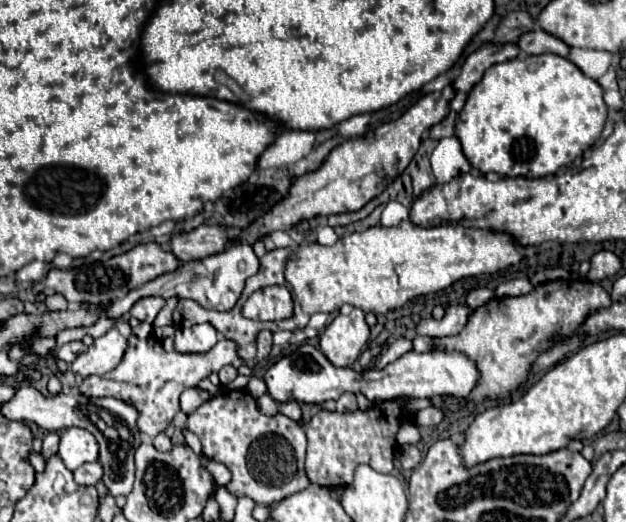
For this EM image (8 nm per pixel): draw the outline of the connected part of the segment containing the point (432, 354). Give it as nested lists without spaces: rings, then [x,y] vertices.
[[[301,345],[291,357],[283,357],[281,361],[277,361],[267,373],[265,373],[265,383],[267,383],[267,393],[275,399],[275,401],[291,401],[291,399],[297,399],[299,403],[323,403],[323,401],[327,401],[327,399],[337,399],[341,393],[363,393],[369,401],[373,401],[373,403],[379,403],[379,401],[389,401],[389,399],[395,399],[395,397],[401,397],[401,395],[407,395],[407,397],[435,397],[435,395],[455,395],[455,397],[467,397],[469,393],[471,393],[471,389],[475,387],[475,383],[477,383],[477,367],[473,365],[473,361],[469,361],[465,355],[461,355],[461,353],[455,353],[455,351],[451,351],[451,353],[445,353],[445,351],[429,351],[429,353],[413,353],[413,351],[409,351],[409,353],[403,353],[397,361],[393,361],[393,363],[389,363],[387,367],[383,367],[381,371],[379,369],[365,369],[363,373],[361,371],[355,371],[355,369],[351,369],[351,367],[335,367],[317,347],[313,347],[313,345]]]

